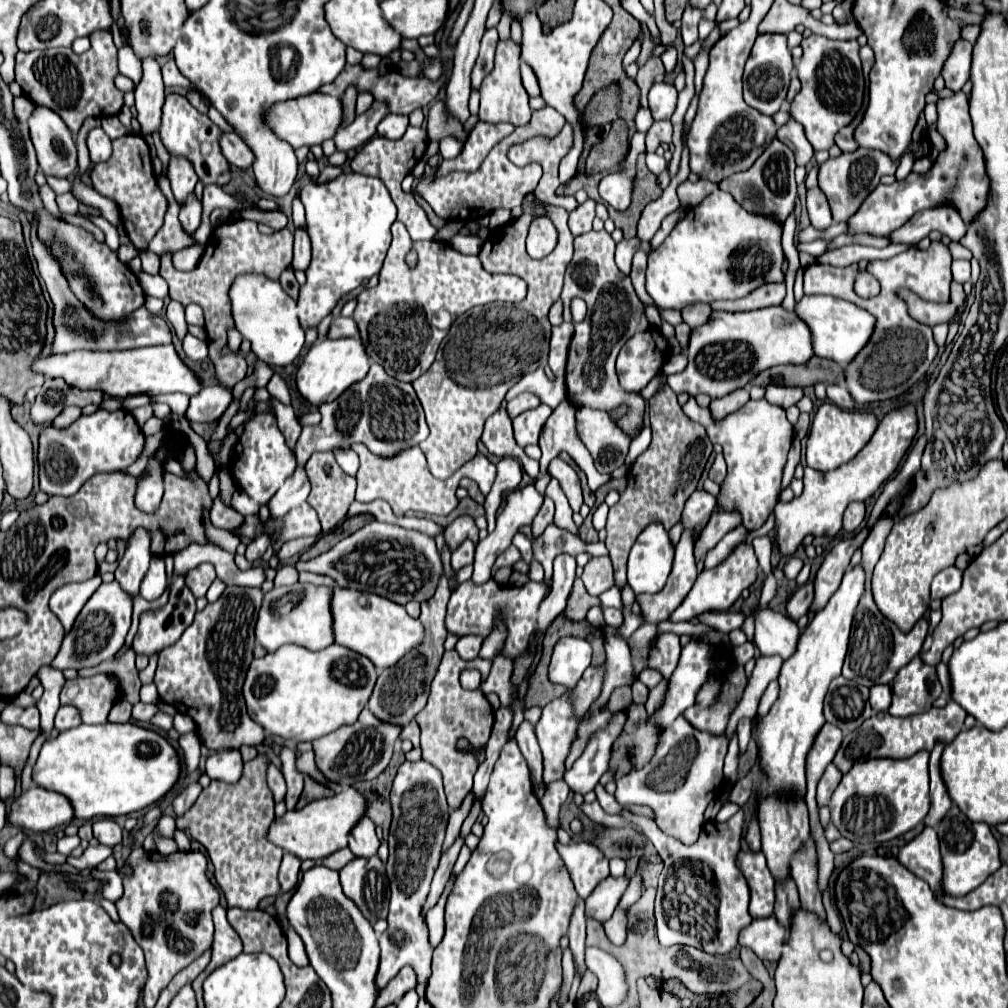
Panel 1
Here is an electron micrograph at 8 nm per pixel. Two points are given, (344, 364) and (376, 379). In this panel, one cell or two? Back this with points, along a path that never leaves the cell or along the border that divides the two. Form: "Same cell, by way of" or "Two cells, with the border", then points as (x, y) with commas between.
Two cells, with the border (319, 407), (323, 404), (334, 402), (345, 390), (348, 390), (348, 387), (360, 382), (364, 375), (368, 374), (371, 362)

